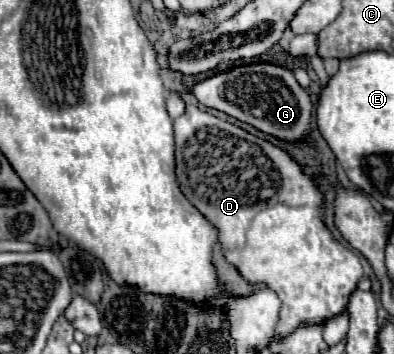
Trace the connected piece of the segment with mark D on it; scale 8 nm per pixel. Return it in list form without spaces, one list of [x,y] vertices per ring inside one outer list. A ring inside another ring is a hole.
[[[186,106],[186,112],[174,120],[176,134],[176,174],[184,196],[218,228],[218,238],[224,256],[250,282],[264,282],[282,298],[278,332],[284,336],[306,322],[324,322],[348,306],[348,296],[356,290],[362,278],[358,256],[334,240],[322,220],[324,192],[318,180],[304,172],[288,152],[272,142],[252,136],[250,132],[220,120],[196,106]]]

